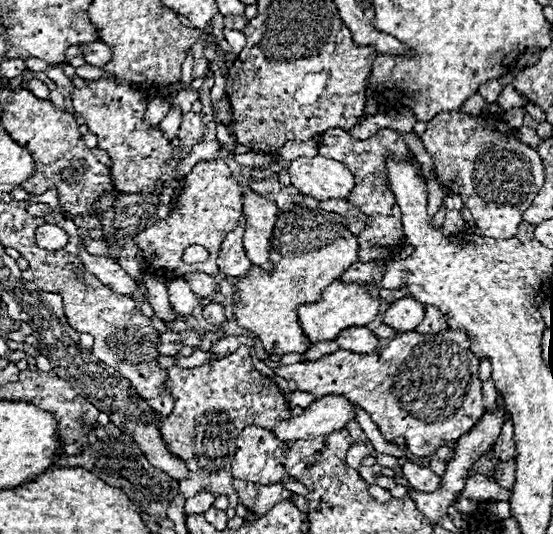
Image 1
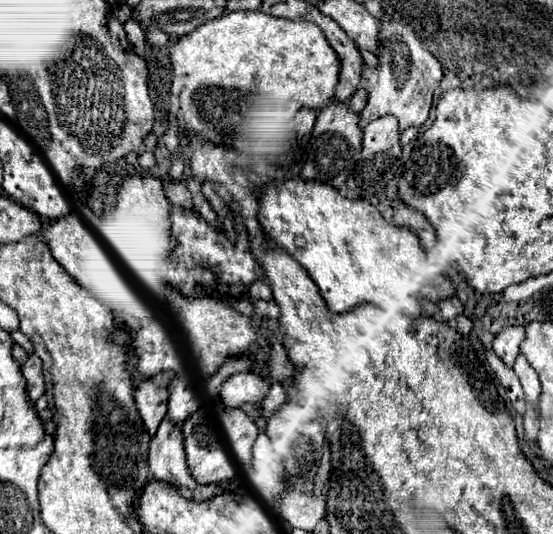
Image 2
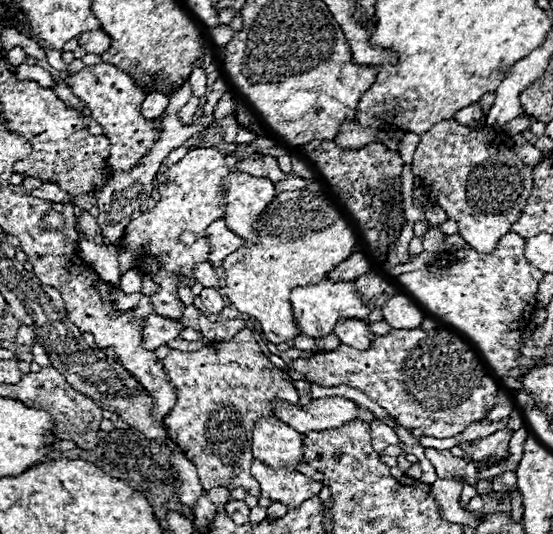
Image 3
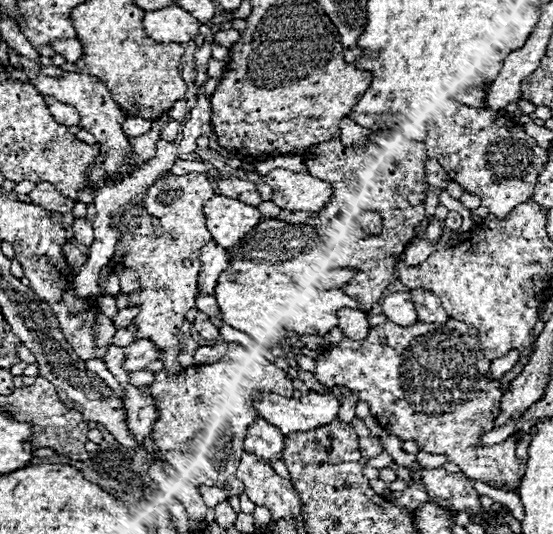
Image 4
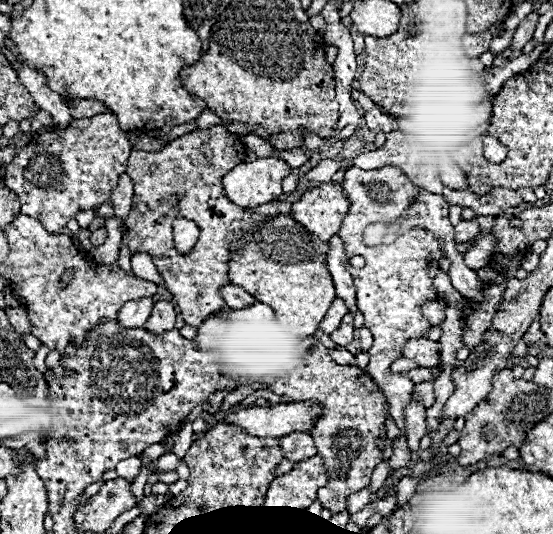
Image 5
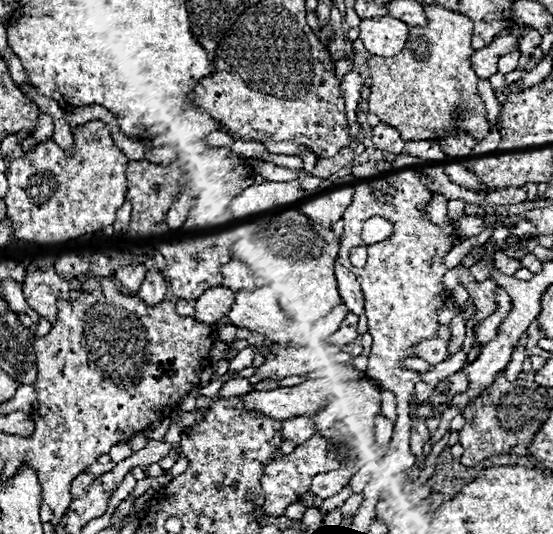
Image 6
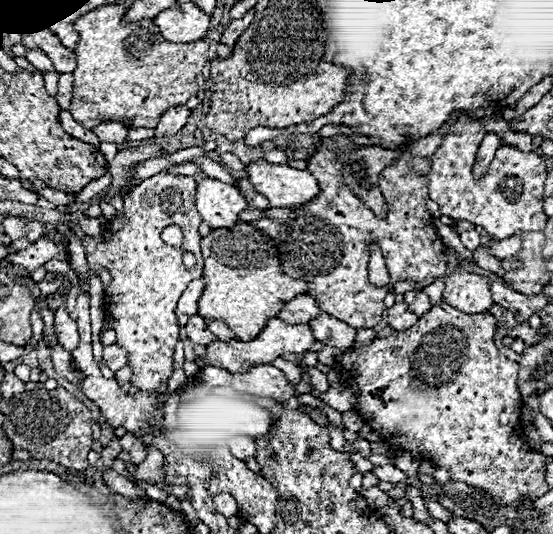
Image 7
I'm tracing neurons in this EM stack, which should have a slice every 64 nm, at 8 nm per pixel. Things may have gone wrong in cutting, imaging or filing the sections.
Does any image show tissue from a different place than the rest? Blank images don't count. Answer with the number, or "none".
2

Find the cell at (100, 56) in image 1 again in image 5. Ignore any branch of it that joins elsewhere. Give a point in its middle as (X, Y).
(472, 45)

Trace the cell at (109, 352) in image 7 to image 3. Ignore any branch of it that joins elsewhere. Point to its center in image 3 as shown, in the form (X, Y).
(158, 331)

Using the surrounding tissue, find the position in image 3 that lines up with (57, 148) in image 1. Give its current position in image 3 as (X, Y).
(61, 133)

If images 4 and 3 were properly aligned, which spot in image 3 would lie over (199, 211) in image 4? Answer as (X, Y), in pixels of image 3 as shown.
(206, 190)

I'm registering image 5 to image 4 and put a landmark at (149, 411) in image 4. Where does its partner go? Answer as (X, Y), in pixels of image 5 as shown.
(402, 408)

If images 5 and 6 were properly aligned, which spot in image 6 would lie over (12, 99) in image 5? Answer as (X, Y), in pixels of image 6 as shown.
(10, 103)

